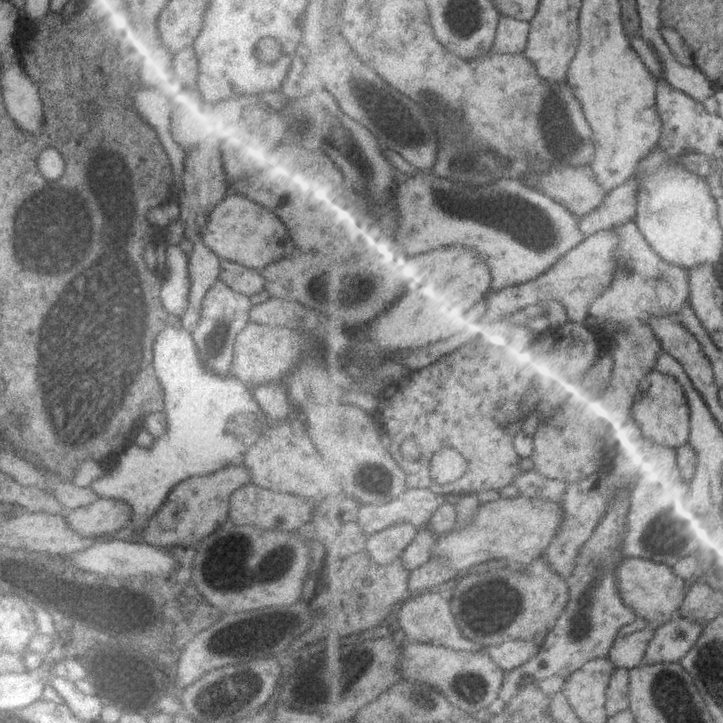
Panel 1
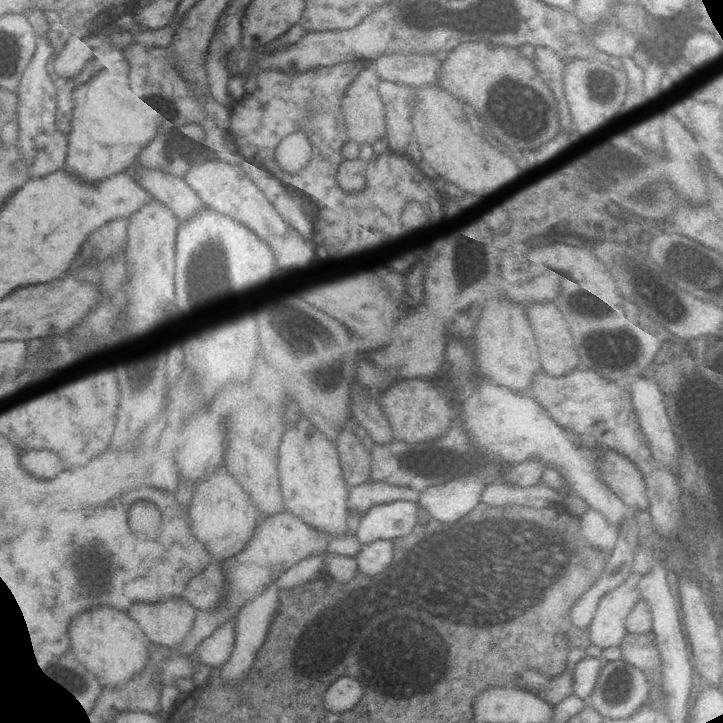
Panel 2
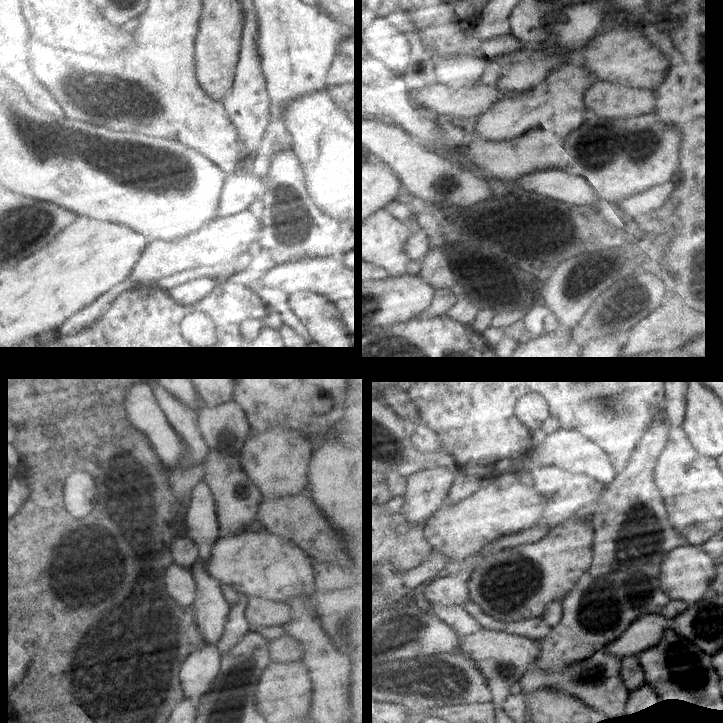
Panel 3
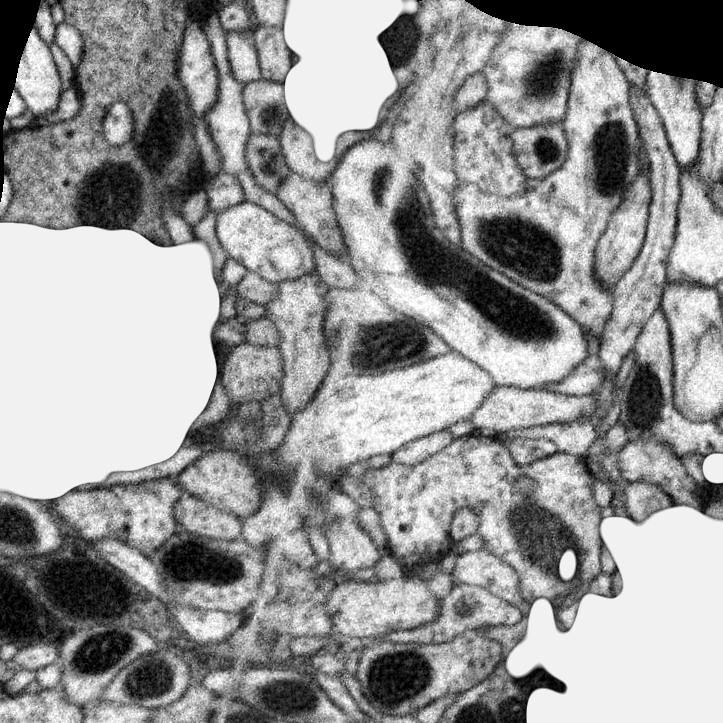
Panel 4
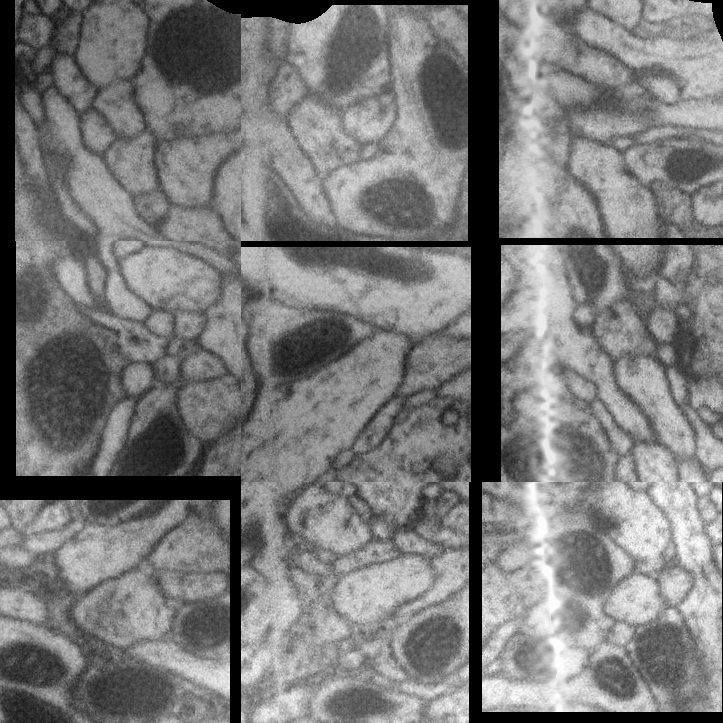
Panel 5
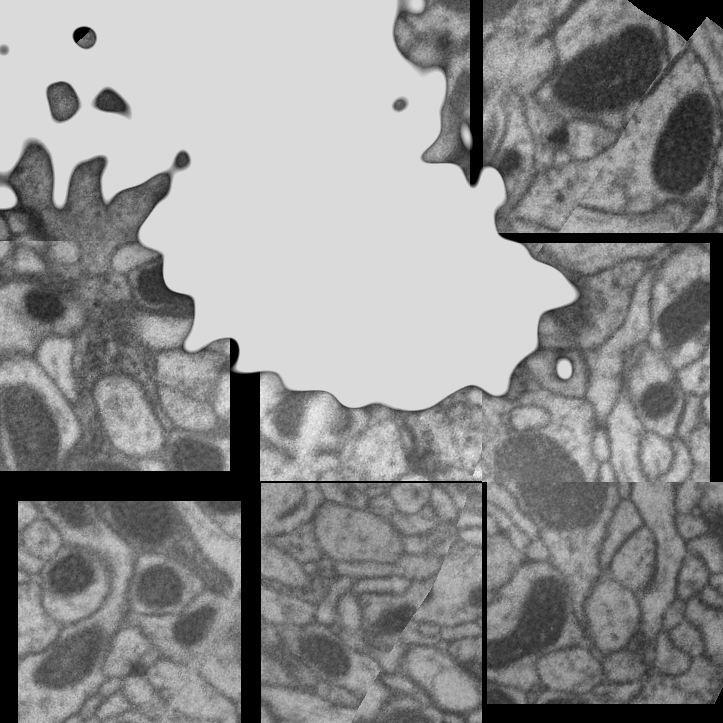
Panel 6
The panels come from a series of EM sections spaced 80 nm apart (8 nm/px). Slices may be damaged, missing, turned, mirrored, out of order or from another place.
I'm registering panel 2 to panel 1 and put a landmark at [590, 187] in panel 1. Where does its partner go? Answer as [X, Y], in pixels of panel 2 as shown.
[144, 208]

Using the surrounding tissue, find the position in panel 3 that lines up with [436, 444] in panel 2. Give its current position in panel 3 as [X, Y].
[253, 694]

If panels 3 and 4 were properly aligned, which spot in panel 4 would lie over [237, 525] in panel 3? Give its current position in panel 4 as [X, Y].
[260, 202]

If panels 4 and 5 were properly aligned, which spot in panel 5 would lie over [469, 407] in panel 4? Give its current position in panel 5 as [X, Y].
[406, 375]

